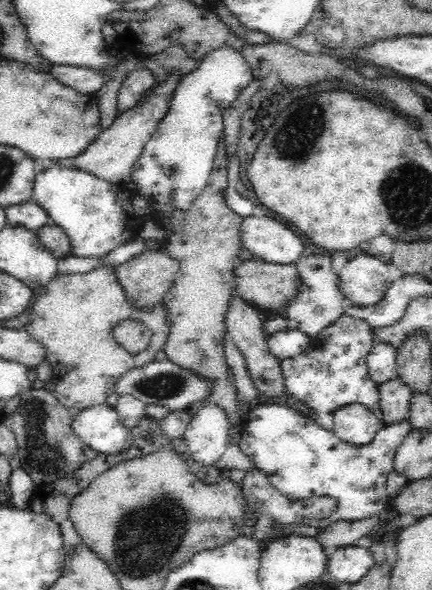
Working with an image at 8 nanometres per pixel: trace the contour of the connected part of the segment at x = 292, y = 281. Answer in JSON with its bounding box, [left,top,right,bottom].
[232,256,299,310]

